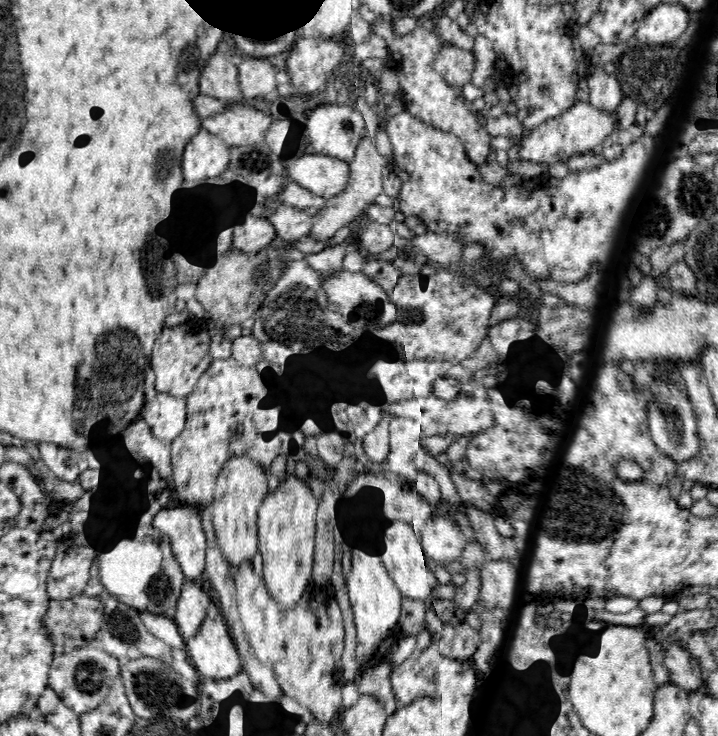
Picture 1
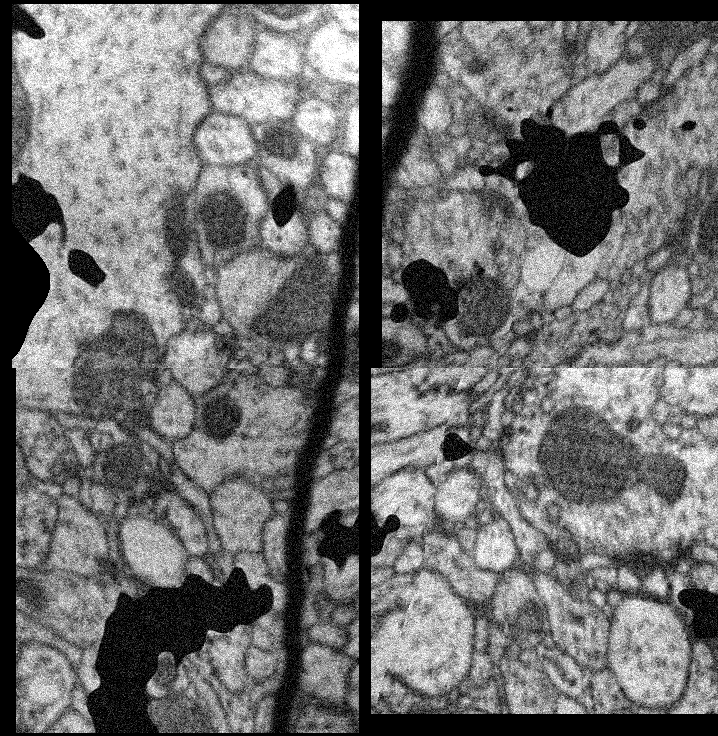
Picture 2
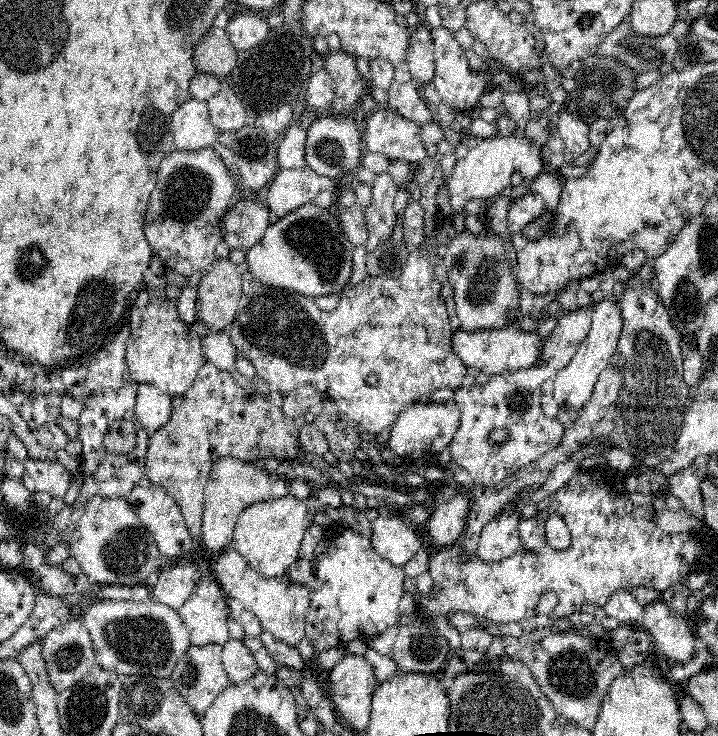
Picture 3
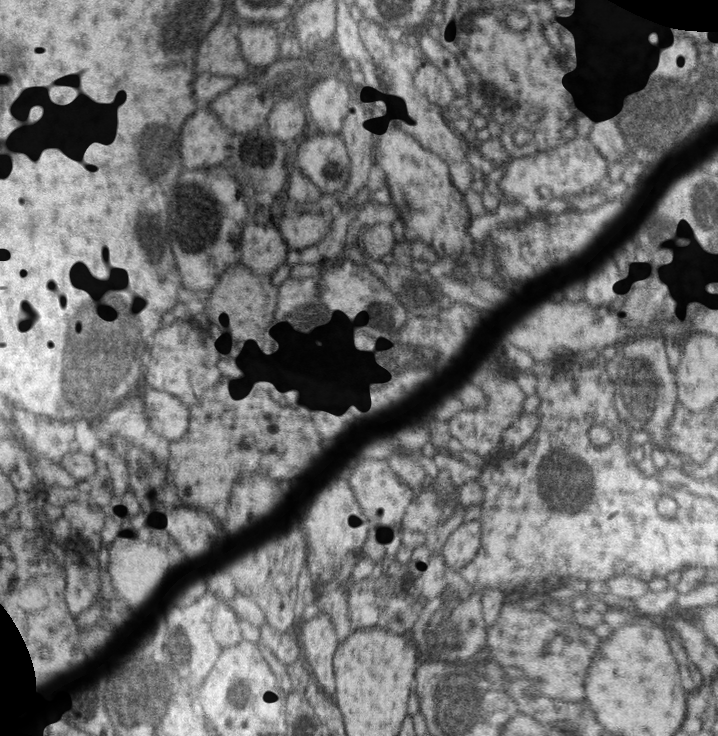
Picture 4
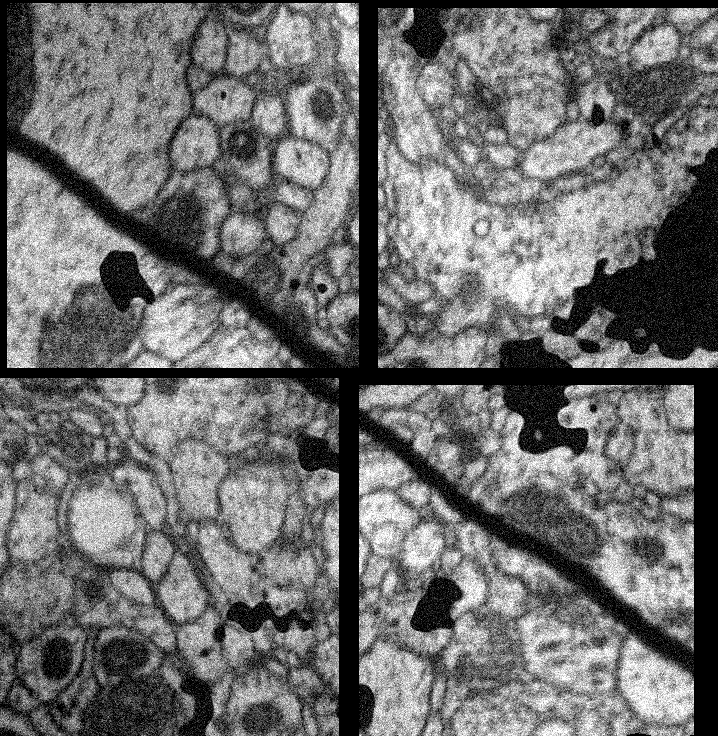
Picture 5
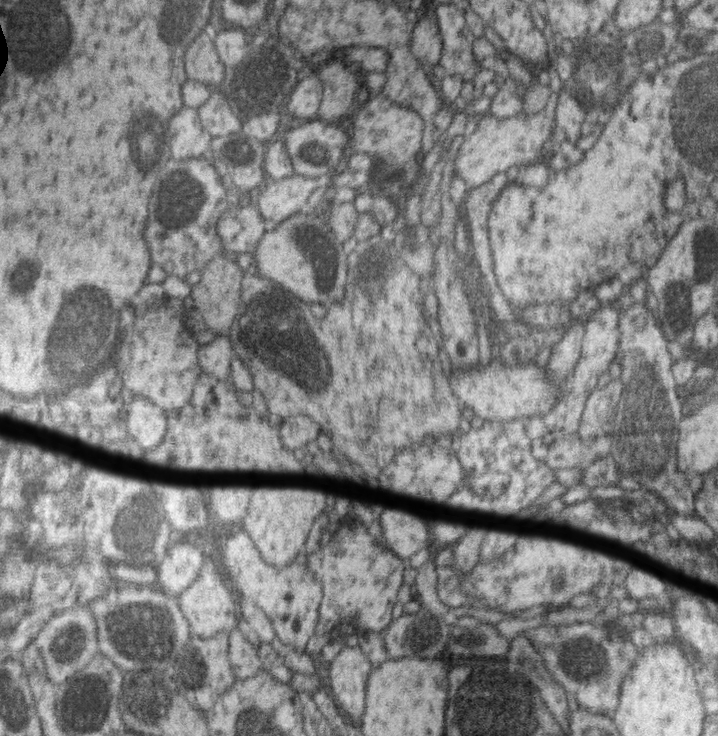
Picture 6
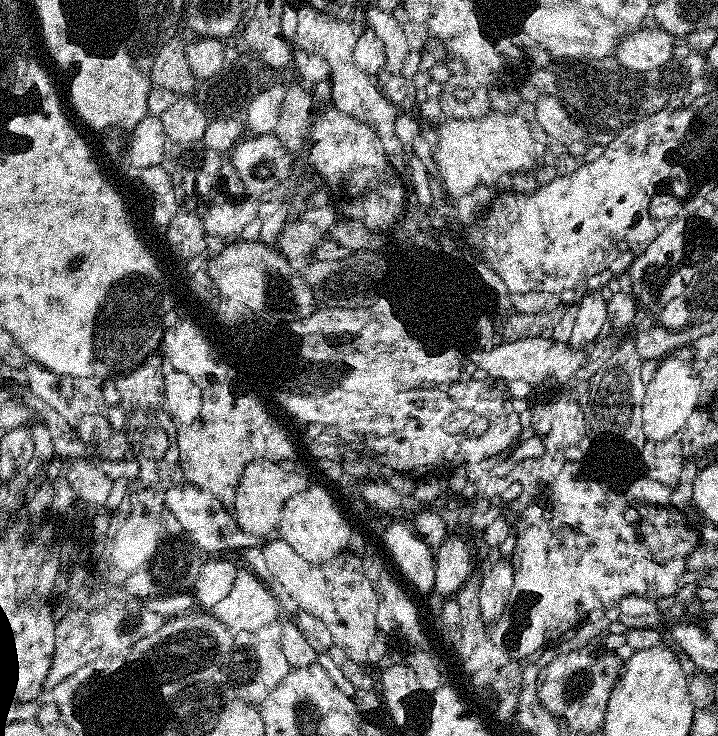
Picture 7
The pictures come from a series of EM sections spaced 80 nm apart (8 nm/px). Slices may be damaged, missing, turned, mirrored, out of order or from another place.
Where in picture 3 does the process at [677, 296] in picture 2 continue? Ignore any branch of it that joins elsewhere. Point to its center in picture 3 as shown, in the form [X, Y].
[574, 386]

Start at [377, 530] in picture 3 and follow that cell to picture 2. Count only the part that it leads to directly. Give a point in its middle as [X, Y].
[412, 504]

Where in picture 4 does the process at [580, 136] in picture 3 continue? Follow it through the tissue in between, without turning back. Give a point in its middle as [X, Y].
[607, 137]

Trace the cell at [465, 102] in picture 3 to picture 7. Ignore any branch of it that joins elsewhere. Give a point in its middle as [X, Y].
[397, 48]

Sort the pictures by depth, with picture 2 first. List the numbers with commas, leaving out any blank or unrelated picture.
2, 5, 1, 4, 7, 6, 3

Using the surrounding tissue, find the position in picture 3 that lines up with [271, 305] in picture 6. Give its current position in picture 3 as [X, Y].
[273, 298]

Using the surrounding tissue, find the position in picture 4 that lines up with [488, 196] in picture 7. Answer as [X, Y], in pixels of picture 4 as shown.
[536, 219]

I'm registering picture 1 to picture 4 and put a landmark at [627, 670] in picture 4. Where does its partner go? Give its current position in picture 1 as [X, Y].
[602, 675]

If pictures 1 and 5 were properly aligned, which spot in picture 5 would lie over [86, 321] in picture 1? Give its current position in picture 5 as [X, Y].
[66, 268]

